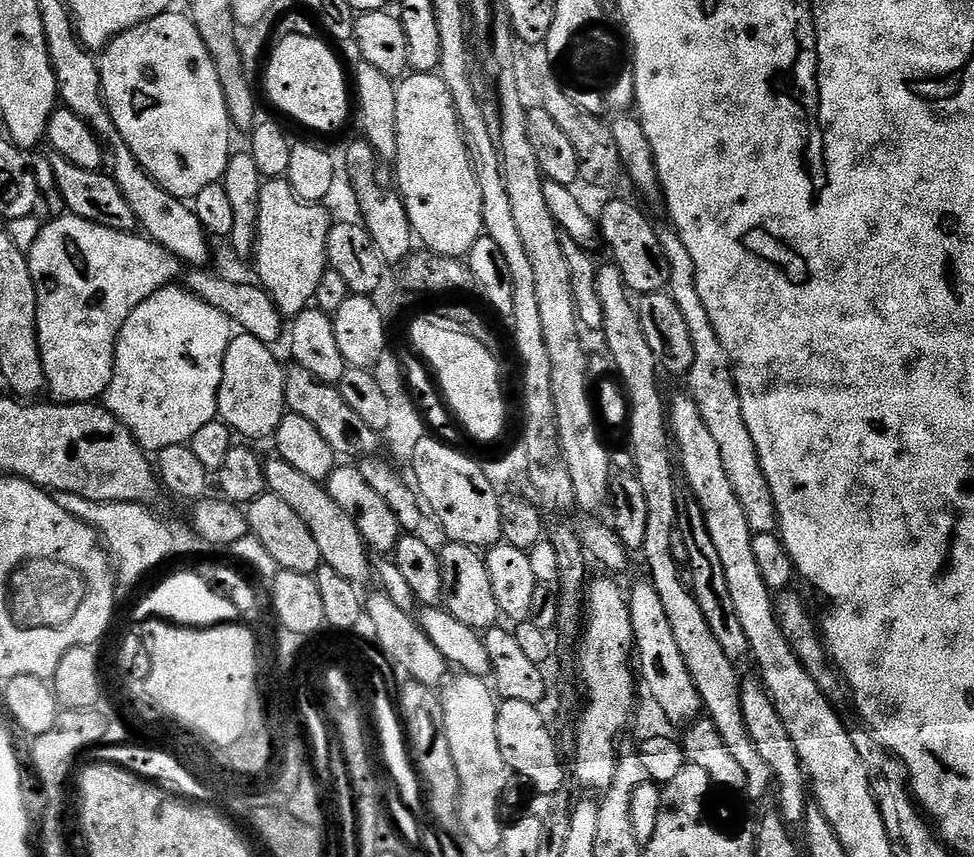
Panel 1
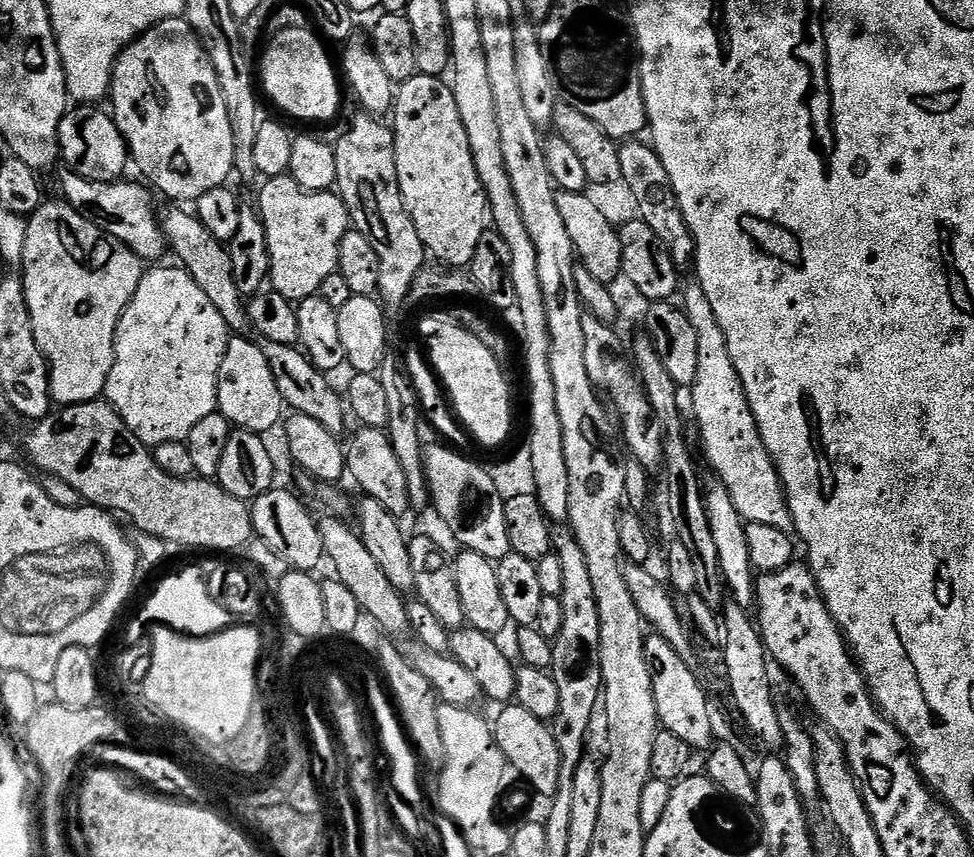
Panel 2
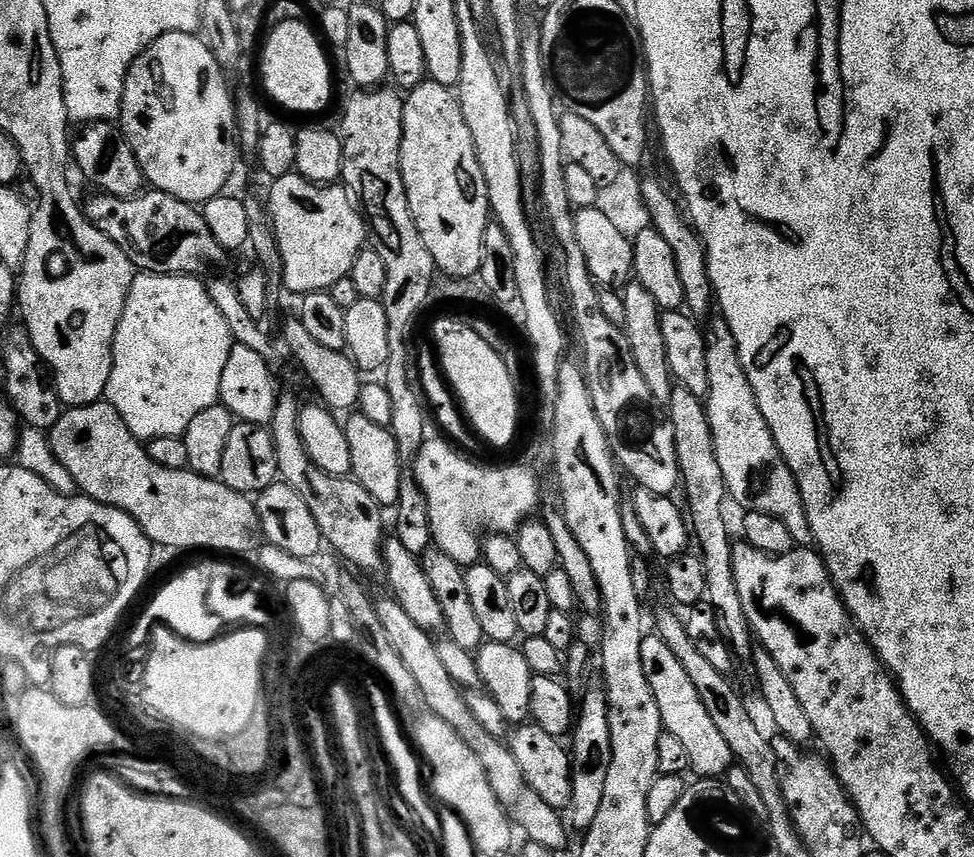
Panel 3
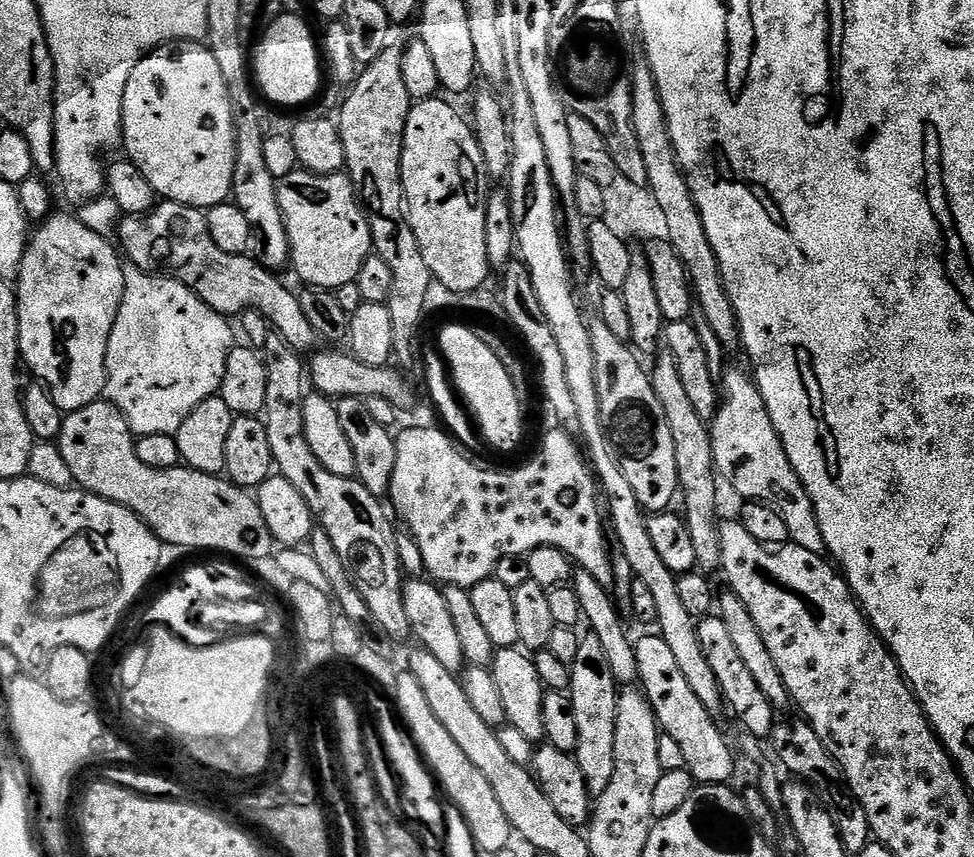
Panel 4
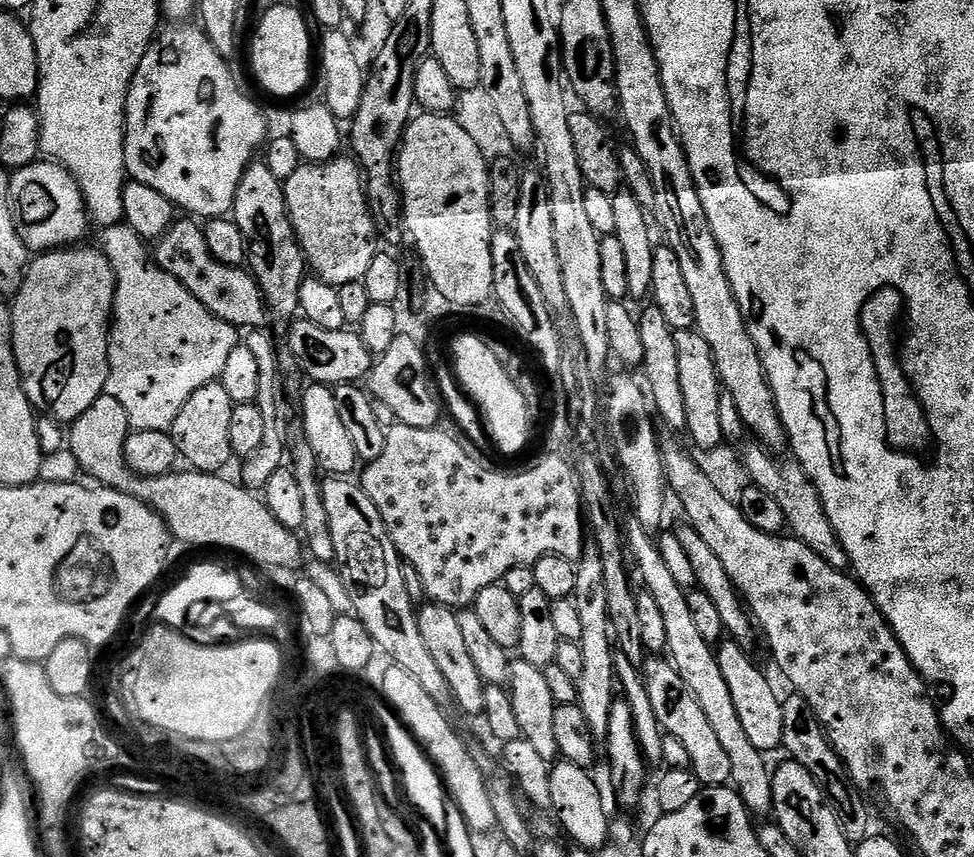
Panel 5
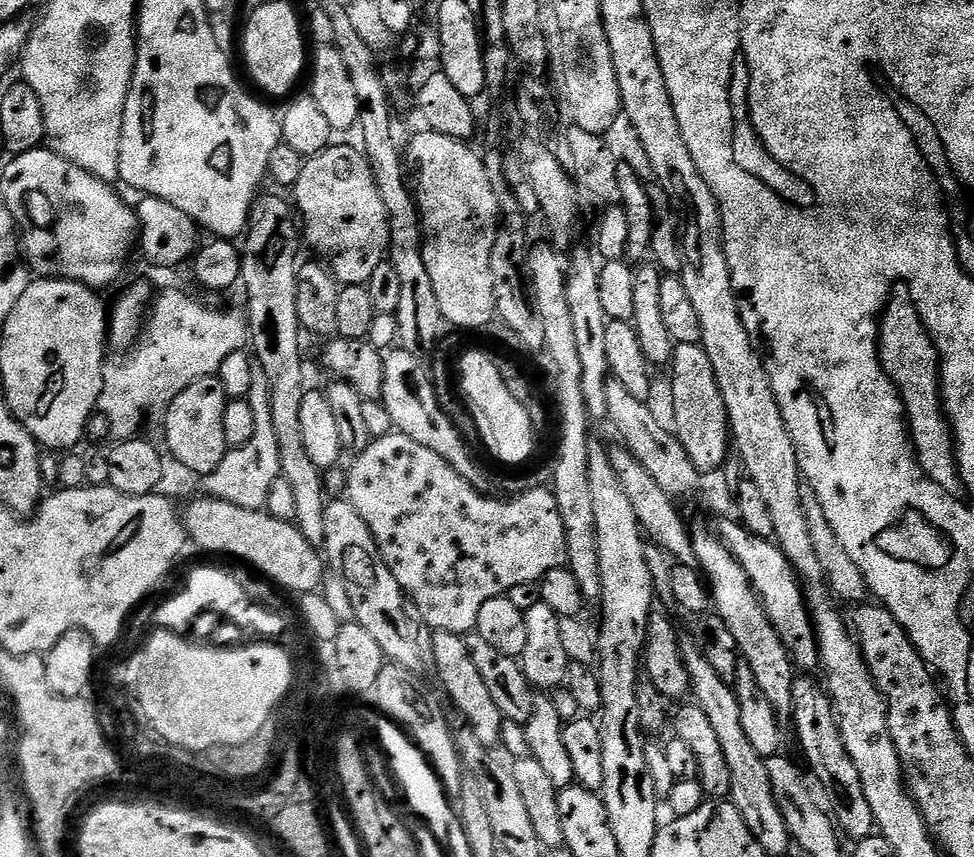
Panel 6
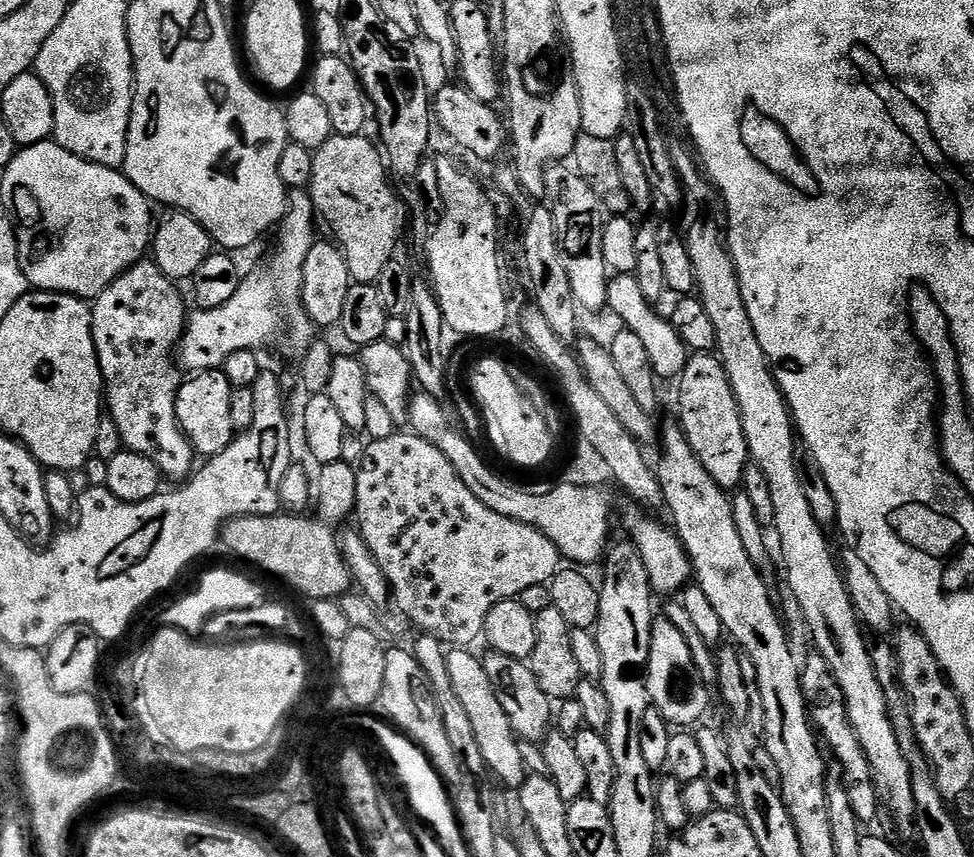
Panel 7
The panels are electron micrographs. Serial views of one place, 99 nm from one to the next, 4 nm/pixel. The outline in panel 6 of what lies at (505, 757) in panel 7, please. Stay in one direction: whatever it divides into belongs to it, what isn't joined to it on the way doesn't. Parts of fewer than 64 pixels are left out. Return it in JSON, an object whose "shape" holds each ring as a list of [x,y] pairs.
{"shape":[[[436,632],[432,637],[430,658],[436,662],[436,670],[445,688],[460,707],[461,714],[468,719],[465,720],[467,727],[472,728],[484,744],[499,745],[500,731],[505,719],[501,716],[498,706],[494,706],[494,698],[490,698],[490,690],[486,688],[486,682],[482,680],[482,674],[474,664],[467,639],[464,636],[455,636],[452,632]]]}

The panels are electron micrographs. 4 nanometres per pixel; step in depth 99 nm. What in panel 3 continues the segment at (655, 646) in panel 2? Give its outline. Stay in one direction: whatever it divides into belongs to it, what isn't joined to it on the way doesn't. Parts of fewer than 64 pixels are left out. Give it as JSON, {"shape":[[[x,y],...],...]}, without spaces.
{"shape":[[[645,635],[642,642],[642,670],[646,670],[646,682],[650,682],[654,702],[658,702],[658,714],[662,714],[664,730],[674,734],[674,738],[678,738],[685,748],[689,769],[693,773],[696,771],[700,778],[723,777],[734,764],[730,745],[714,727],[714,721],[710,719],[706,706],[702,706],[702,698],[698,698],[698,690],[694,690],[694,682],[690,682],[682,662],[674,658],[670,646],[666,646],[660,636]]]}

